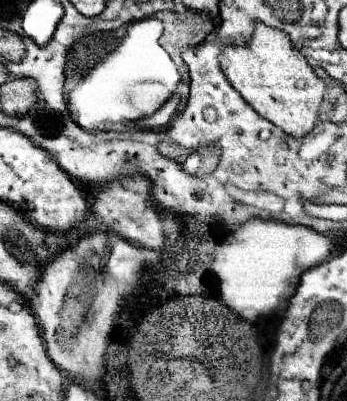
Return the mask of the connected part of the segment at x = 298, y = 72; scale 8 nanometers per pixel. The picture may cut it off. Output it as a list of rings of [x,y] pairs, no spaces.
[[[255,22],[253,36],[245,46],[227,46],[221,52],[221,70],[231,86],[263,118],[285,130],[293,138],[309,134],[319,118],[319,104],[325,96],[325,82],[313,72],[303,54],[291,46],[287,32]]]

